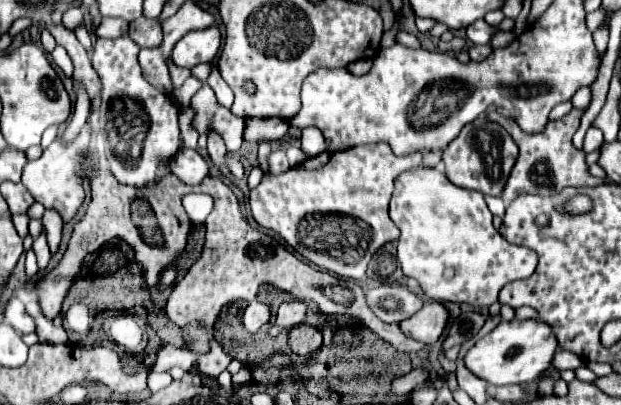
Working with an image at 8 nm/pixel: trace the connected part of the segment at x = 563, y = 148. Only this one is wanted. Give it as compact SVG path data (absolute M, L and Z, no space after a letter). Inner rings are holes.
M492 111L486 115L486 119L502 125L520 149L518 159L510 171L510 177L504 185L502 195L500 195L506 205L512 203L518 195L522 195L526 191L532 191L536 195L550 195L562 187L584 187L584 185L594 187L598 183L604 183L604 179L596 179L596 177L588 175L588 167L584 163L584 151L578 151L572 145L572 135L580 127L580 117L582 117L582 111L570 111L562 119L548 121L544 131L540 131L540 133L524 133L510 117L500 115L498 111Z

